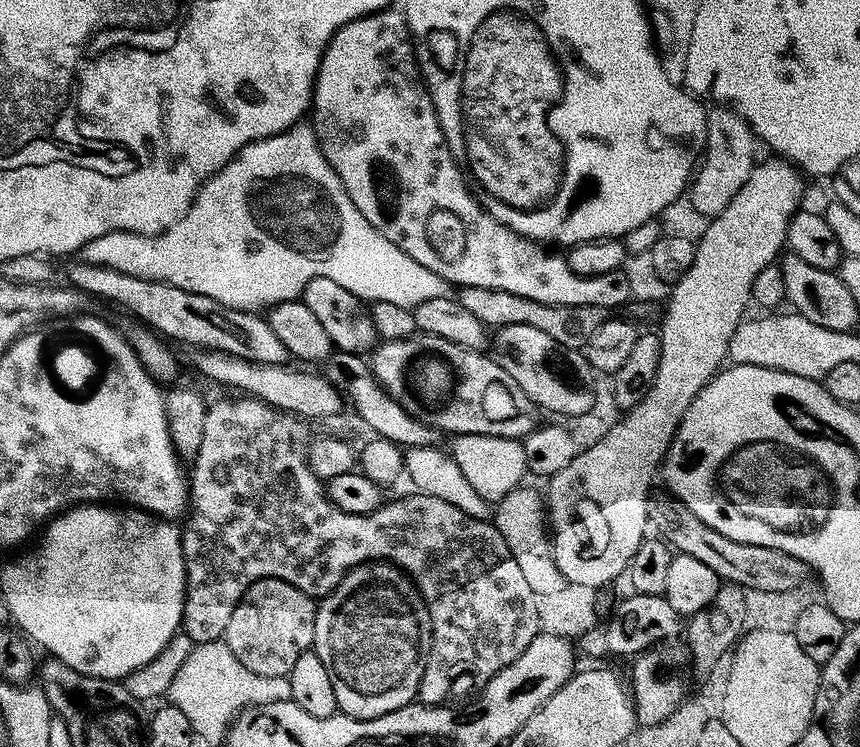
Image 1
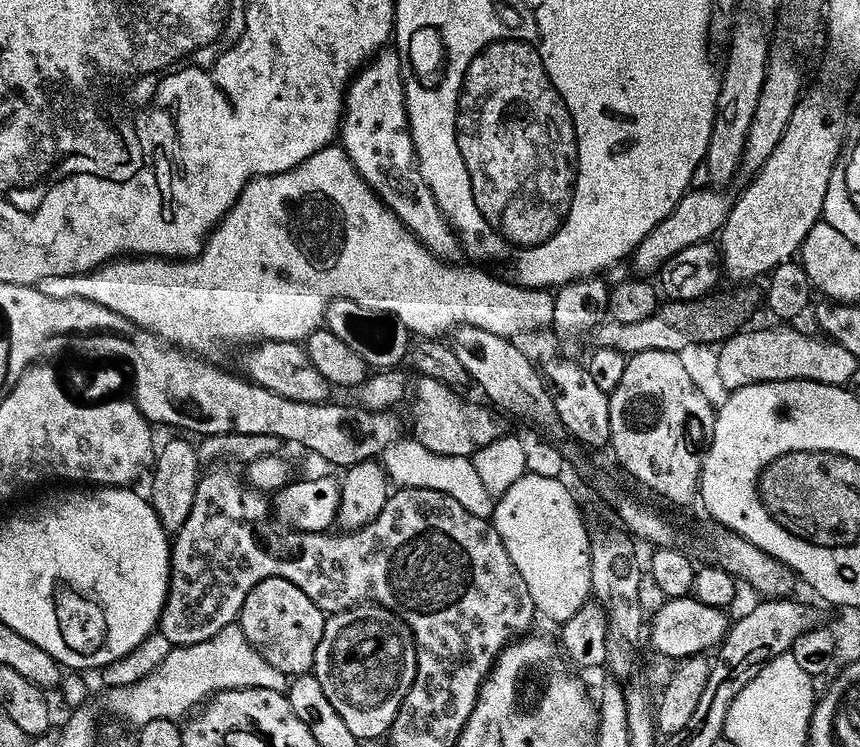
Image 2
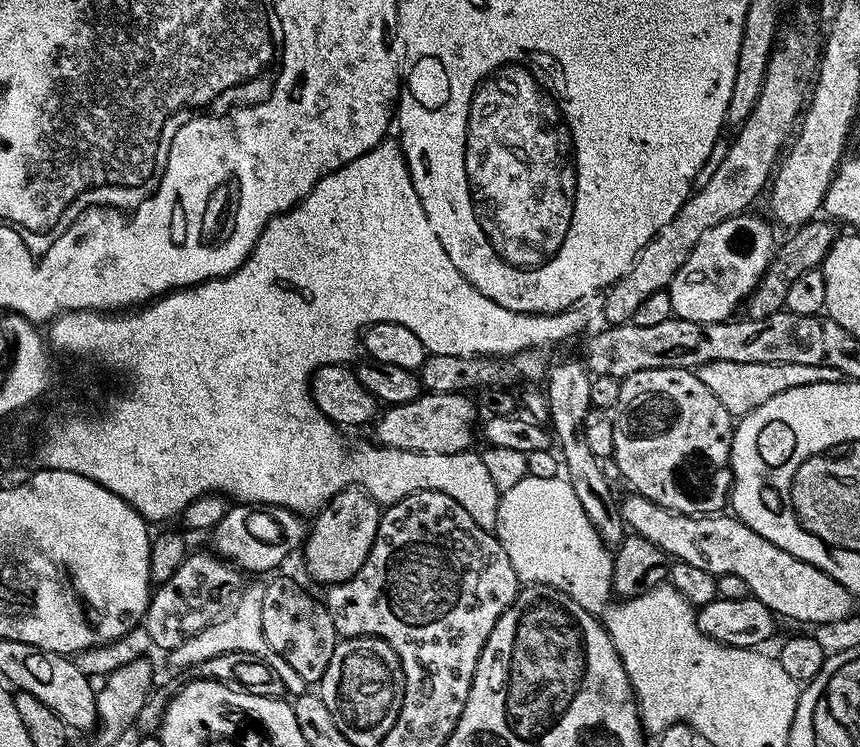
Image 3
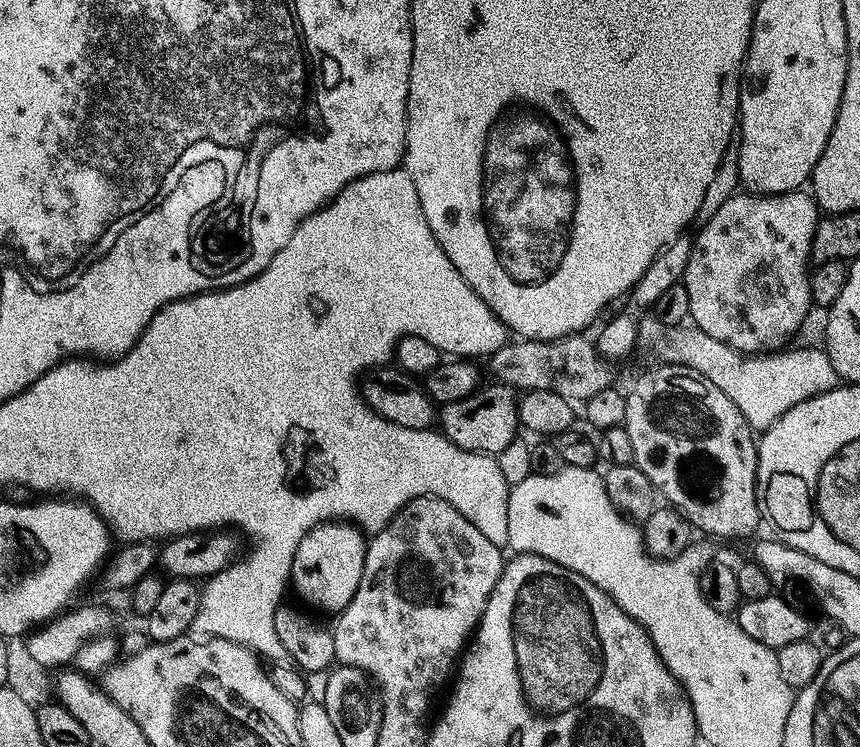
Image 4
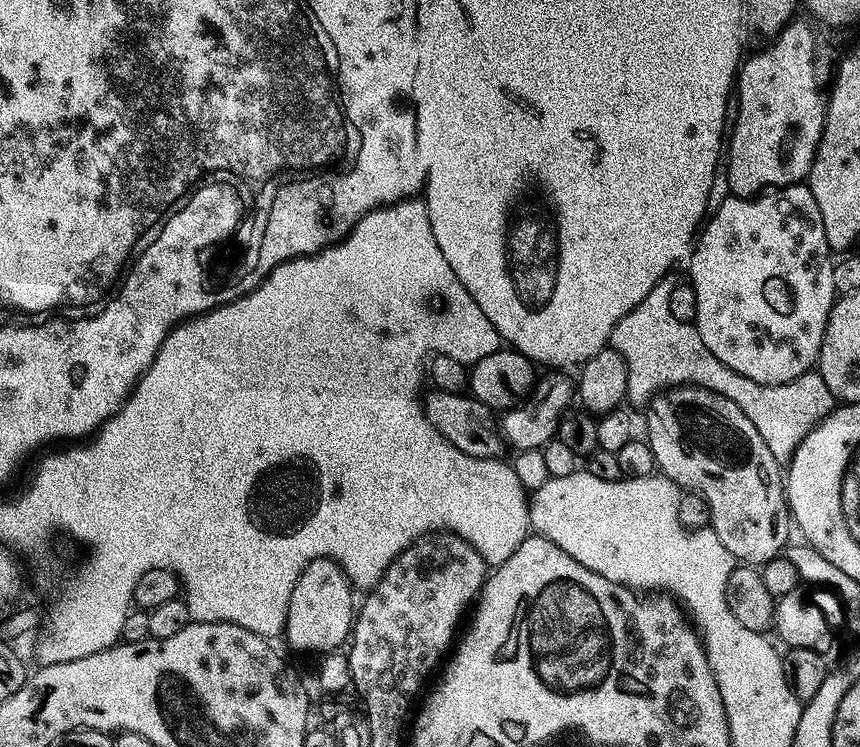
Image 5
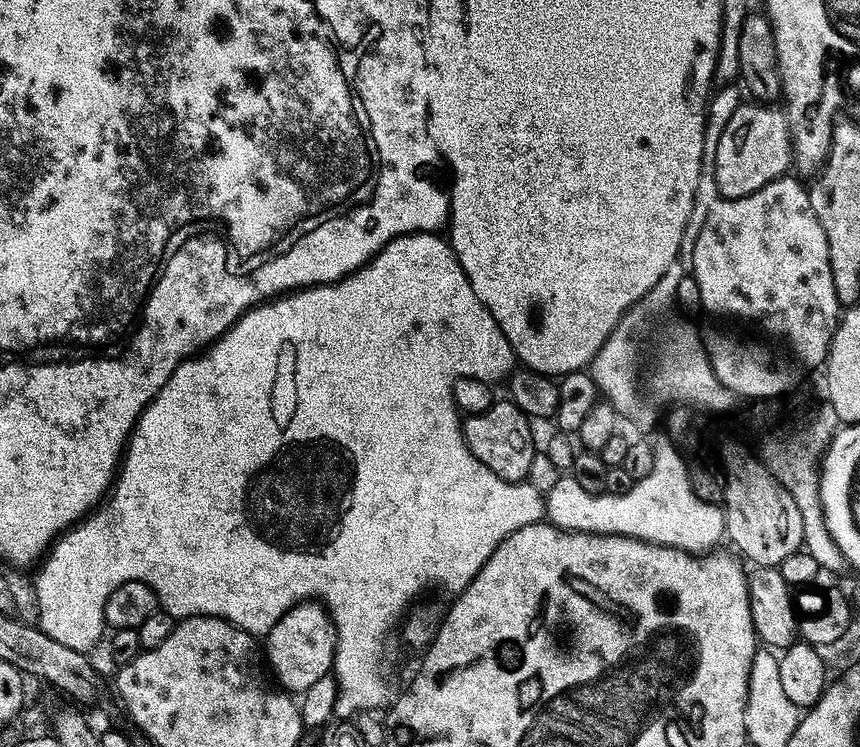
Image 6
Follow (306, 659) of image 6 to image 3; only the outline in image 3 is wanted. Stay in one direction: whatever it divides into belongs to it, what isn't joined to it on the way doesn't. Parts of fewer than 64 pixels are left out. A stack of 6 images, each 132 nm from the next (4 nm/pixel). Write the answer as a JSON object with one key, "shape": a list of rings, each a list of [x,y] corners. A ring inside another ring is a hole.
{"shape":[[[349,486],[337,492],[315,513],[316,521],[307,529],[302,553],[304,552],[304,560],[308,563],[309,574],[314,579],[321,580],[324,586],[340,584],[358,574],[362,562],[366,562],[376,541],[381,515],[381,505],[365,489]]]}

